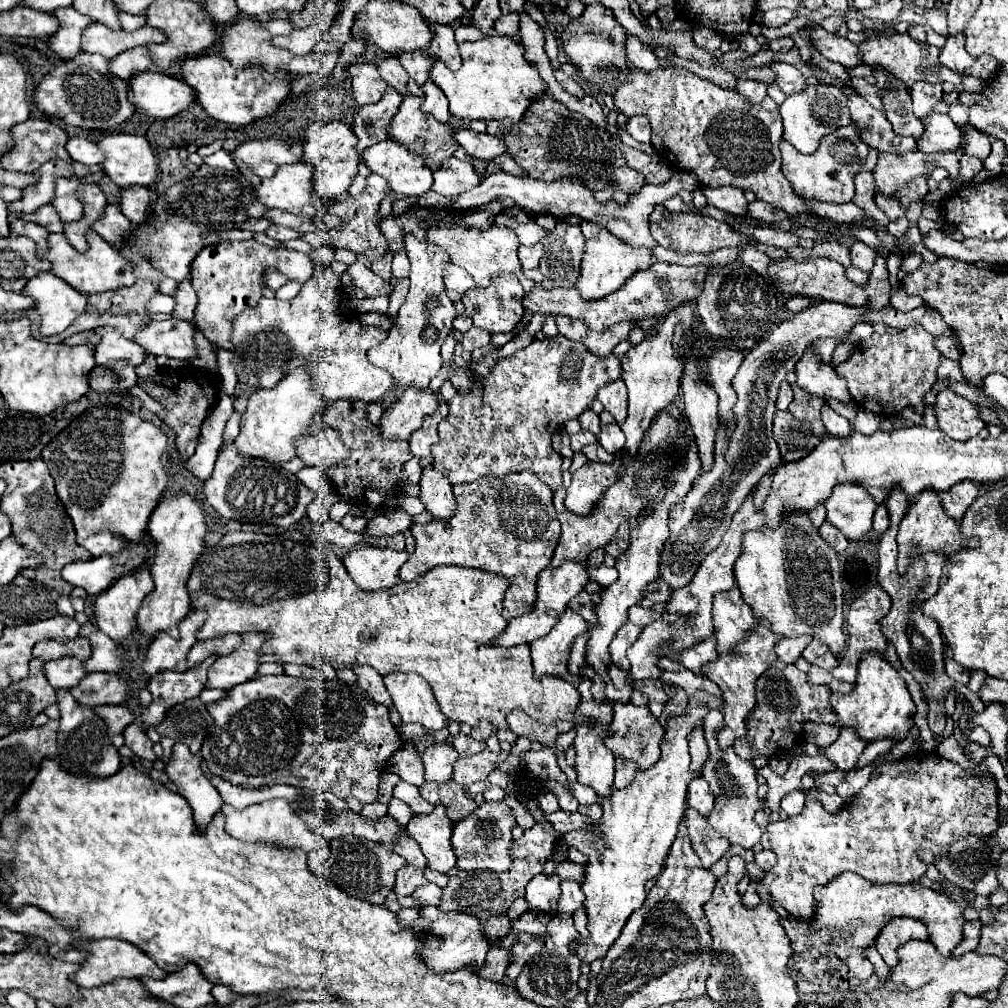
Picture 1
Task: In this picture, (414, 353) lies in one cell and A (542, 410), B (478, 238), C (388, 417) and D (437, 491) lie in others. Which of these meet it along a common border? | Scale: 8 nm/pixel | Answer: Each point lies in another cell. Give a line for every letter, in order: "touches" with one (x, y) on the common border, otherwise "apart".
A: apart
B: touches (440, 248)
C: touches (415, 388)
D: apart

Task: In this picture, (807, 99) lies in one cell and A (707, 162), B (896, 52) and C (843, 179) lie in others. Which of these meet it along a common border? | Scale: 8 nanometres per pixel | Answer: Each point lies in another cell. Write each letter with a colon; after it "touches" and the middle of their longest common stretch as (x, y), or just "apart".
A: touches (781, 121)
B: apart
C: touches (819, 144)

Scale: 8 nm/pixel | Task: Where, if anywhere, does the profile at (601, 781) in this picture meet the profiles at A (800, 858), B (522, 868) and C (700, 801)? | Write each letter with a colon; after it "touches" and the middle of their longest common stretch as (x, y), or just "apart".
A: apart
B: apart
C: apart

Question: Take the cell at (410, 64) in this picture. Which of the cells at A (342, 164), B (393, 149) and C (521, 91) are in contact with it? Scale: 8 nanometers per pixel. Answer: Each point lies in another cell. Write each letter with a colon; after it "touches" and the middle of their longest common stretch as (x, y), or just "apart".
A: apart
B: apart
C: touches (429, 69)

